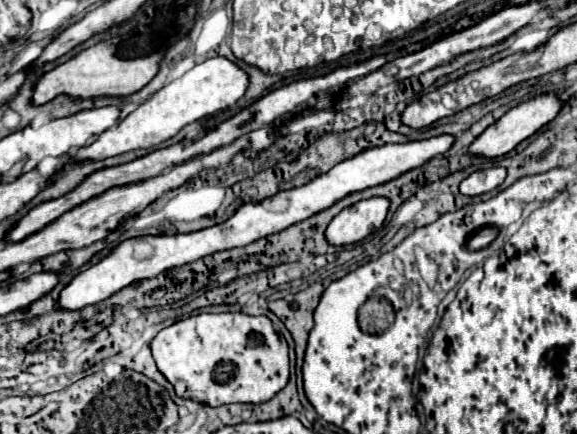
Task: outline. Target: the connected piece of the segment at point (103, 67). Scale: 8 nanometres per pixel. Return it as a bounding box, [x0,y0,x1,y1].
[33,41,161,105]

